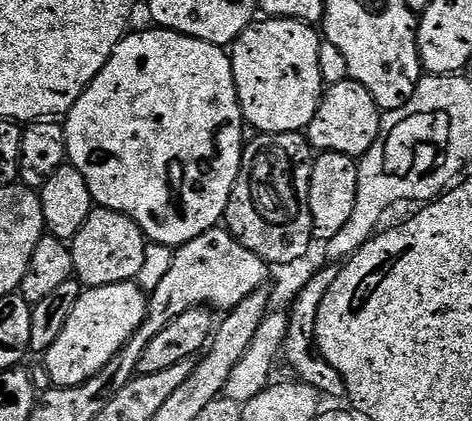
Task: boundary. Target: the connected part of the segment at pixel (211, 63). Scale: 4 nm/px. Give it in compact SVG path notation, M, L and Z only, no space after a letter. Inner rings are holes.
M163 29L125 34L123 41L114 49L110 61L106 61L98 77L94 77L94 81L85 89L82 97L78 97L76 104L68 110L63 124L68 150L67 162L76 167L78 173L82 173L82 177L86 177L86 185L90 185L93 200L101 207L114 209L133 219L144 230L145 240L175 249L194 241L194 237L202 237L202 233L211 231L223 220L230 201L230 193L234 189L234 181L240 172L240 158L243 157L246 146L246 124L238 101L238 89L234 85L232 57L223 46Z

